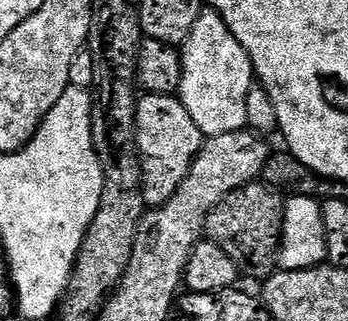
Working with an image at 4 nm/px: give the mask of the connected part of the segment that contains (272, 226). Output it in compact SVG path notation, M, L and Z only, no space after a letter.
M265 182L245 184L224 198L206 215L205 235L228 258L237 262L239 269L259 282L265 282L279 267L279 248L282 245L282 223L284 222L283 193L269 188Z

